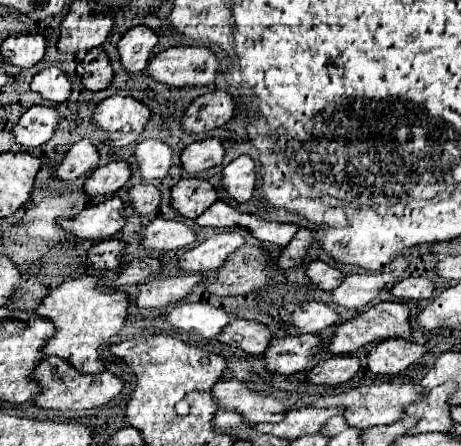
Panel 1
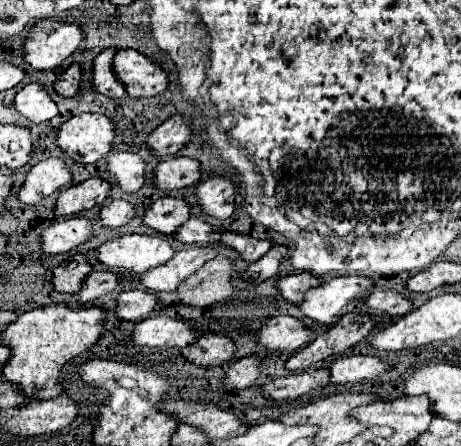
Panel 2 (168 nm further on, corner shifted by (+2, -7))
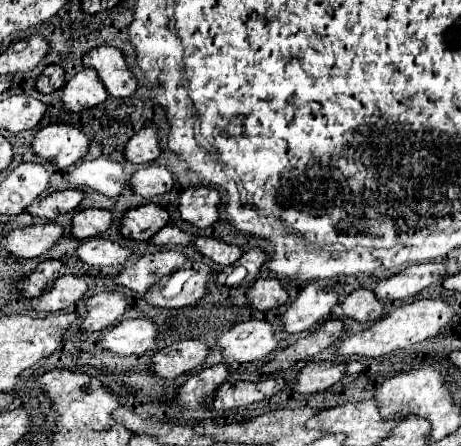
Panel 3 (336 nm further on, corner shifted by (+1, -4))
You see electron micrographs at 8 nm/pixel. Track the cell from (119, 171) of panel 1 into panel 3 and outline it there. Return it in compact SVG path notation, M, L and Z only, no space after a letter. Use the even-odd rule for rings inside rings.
M69 188L69 190L61 190L61 192L49 194L45 200L39 200L39 202L31 204L27 210L33 216L55 220L59 214L65 214L65 212L75 210L81 204L83 198L85 198L85 192L83 190Z

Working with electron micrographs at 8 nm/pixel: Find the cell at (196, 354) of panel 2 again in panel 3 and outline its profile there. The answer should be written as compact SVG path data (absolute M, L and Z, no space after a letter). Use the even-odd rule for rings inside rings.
M183 340L173 342L171 346L159 350L151 364L153 372L163 378L177 378L195 368L201 368L209 354L209 346L201 340Z

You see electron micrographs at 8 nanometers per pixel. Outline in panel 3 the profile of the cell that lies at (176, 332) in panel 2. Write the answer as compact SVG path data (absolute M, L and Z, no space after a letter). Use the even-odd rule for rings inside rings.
M135 318L135 320L119 322L101 340L107 350L129 356L129 354L143 354L147 350L155 350L159 332L161 330L157 328L155 322L147 318Z

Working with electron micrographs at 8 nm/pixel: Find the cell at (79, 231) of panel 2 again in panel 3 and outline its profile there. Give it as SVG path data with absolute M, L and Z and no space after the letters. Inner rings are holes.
M55 222L47 224L33 224L27 228L19 228L9 232L1 244L5 250L9 250L17 258L37 258L45 250L49 250L53 244L57 244L63 238L63 226Z

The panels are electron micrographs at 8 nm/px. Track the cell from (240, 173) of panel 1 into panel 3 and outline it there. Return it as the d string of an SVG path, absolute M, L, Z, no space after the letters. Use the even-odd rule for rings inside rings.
M191 186L179 198L179 212L181 218L199 226L207 228L217 222L221 210L221 196L217 188L211 186Z

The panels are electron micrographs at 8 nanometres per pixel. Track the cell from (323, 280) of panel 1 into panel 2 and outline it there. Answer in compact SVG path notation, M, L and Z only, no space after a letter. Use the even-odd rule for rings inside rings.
M298 273L298 275L288 275L288 277L280 277L278 279L278 293L282 295L282 299L290 301L290 303L300 303L302 295L308 291L308 287L320 285L322 279L310 275L310 273Z

